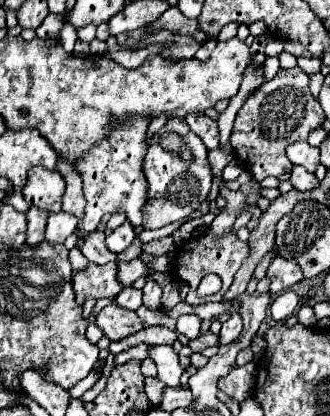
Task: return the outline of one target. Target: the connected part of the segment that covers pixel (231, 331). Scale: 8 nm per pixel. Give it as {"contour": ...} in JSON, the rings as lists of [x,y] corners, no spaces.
{"contour":[[[231,315],[231,317],[223,323],[223,329],[221,329],[221,333],[219,333],[221,345],[235,341],[235,339],[239,337],[241,329],[243,329],[243,321],[239,319],[239,315]]]}

